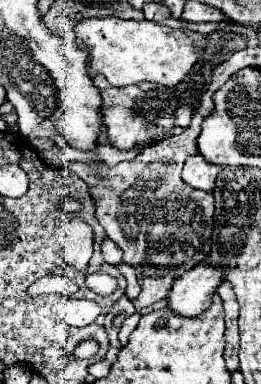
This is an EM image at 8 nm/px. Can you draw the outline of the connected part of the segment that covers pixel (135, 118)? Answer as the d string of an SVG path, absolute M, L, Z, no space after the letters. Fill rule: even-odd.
M94 75L94 87L102 95L102 123L106 125L108 141L118 149L132 149L140 143L150 141L152 137L158 137L172 129L174 123L174 111L178 107L176 99L172 97L172 89L156 85L156 83L140 83L134 87L112 87L102 79L102 75Z

